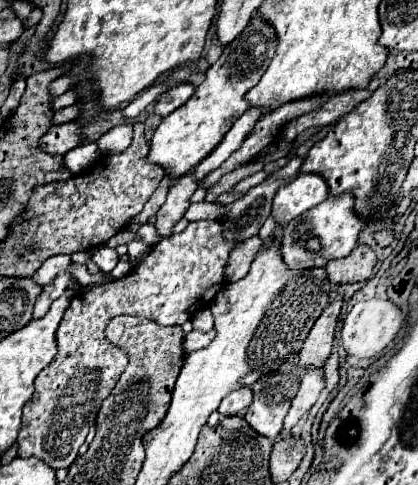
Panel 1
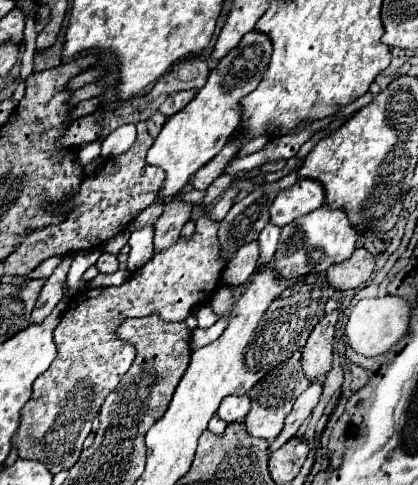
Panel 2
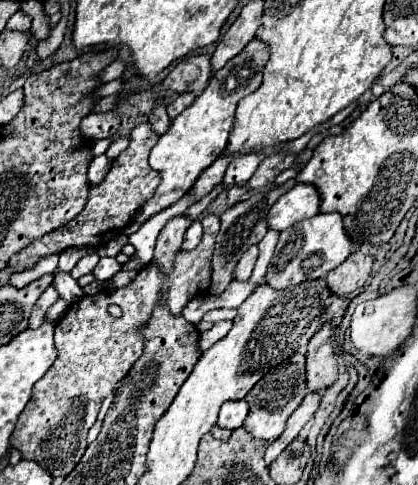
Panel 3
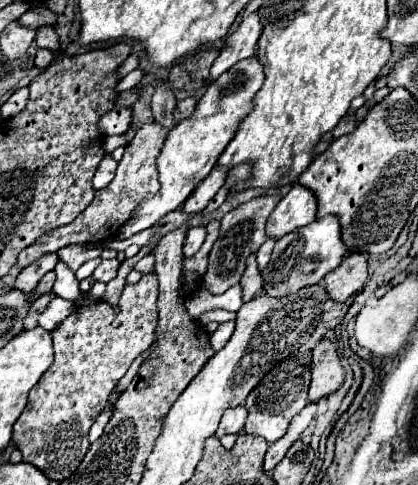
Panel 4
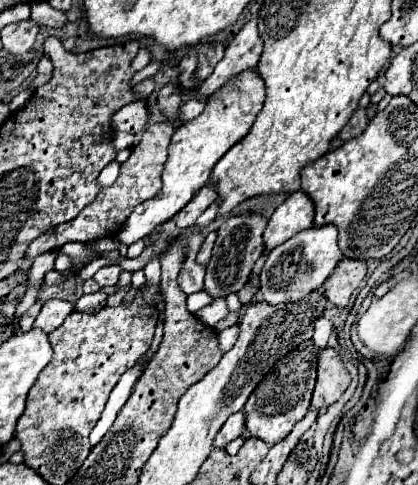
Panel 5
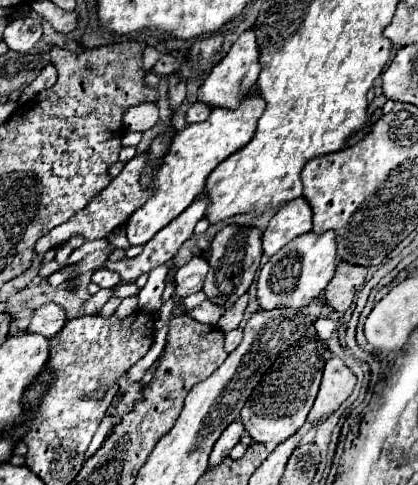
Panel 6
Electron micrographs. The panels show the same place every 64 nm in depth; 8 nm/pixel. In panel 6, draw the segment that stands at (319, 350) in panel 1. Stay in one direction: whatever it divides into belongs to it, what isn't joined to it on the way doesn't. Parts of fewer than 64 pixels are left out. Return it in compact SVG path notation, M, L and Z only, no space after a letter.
M330 358L324 366L320 392L316 404L312 406L312 412L308 414L308 422L320 422L334 414L340 408L340 404L352 394L354 384L354 372L340 358Z

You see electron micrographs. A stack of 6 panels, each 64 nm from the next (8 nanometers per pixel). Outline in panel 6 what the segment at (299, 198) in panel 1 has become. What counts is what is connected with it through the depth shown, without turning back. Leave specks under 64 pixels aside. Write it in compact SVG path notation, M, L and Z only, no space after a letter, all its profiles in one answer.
M300 198L292 200L292 204L286 204L280 208L274 218L270 220L262 244L264 244L264 254L274 256L280 248L284 248L290 240L294 240L300 234L306 234L312 230L312 208L310 204Z

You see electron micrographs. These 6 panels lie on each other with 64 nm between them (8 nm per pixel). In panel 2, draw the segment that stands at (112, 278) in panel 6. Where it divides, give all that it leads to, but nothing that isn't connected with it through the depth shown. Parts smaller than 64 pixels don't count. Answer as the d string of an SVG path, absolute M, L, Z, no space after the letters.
M102 254L96 262L96 268L100 270L100 274L112 274L118 270L118 258L114 254Z

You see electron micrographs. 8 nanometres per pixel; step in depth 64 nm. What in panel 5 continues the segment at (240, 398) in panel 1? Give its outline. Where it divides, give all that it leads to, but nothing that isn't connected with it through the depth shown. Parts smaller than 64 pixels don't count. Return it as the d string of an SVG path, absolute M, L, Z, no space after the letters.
M236 412L236 416L230 416L228 422L224 422L224 428L218 432L214 440L214 448L224 450L228 442L236 440L242 434L244 434L244 412Z

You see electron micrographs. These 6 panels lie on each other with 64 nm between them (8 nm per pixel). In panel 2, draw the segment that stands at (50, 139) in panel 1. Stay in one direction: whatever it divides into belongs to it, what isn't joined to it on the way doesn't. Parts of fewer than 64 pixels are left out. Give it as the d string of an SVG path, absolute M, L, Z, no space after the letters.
M90 114L90 116L82 116L82 118L76 118L68 130L66 130L66 136L60 140L60 146L64 148L76 148L80 144L88 144L88 142L94 142L102 136L102 126L98 124L98 120Z

